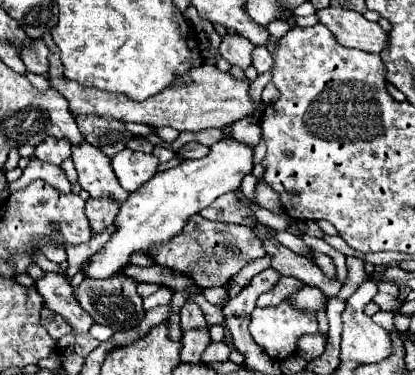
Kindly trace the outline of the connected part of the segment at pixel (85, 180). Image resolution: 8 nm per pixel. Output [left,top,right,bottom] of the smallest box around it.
[72,142,130,204]

